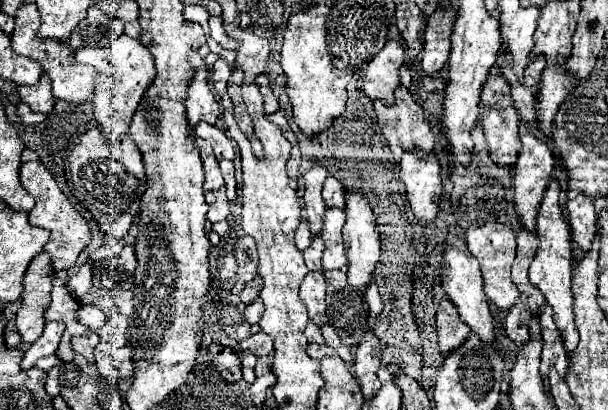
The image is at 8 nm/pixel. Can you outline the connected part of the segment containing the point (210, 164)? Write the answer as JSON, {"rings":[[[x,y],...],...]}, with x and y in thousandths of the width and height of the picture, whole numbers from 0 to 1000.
{"rings":[[[322,339],[322,359],[329,368],[329,383],[332,383],[332,407],[336,407],[336,427],[339,427],[339,441],[336,441],[336,461],[339,466],[349,466],[349,461],[362,461],[368,451],[368,437],[365,437],[365,422],[362,422],[362,407],[359,407],[359,393],[355,383],[349,378],[349,363],[342,359],[342,349],[336,349],[336,339]]]}

